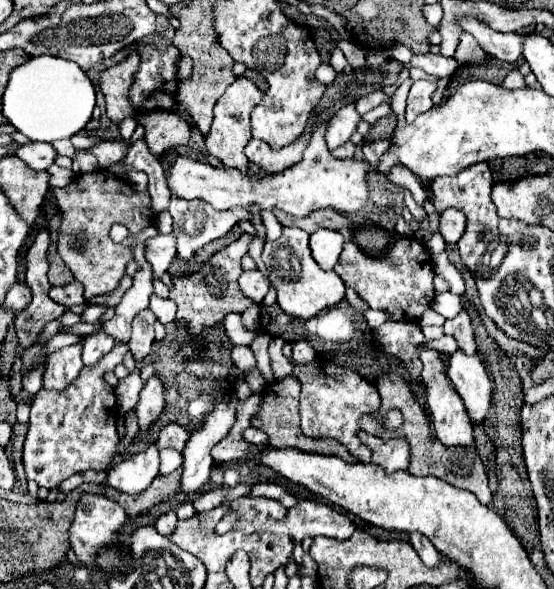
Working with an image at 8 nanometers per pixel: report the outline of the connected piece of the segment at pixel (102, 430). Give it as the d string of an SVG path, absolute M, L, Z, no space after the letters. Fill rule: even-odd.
M116 345L112 353L108 353L98 365L84 367L80 377L62 393L48 389L40 389L36 393L22 455L28 479L34 479L40 487L56 489L74 473L86 469L108 471L112 467L118 445L116 415L112 411L116 411L118 405L114 387L108 385L102 375L120 365L128 351L128 345Z

